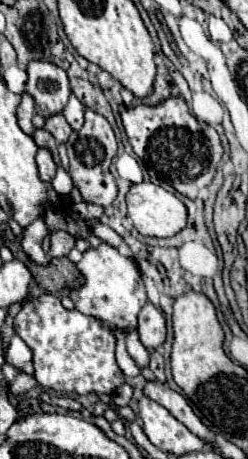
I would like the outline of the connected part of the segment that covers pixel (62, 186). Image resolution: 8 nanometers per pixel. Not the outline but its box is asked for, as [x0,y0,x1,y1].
[52,166,74,195]

